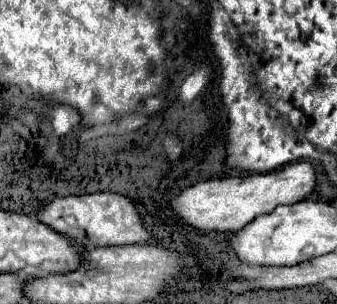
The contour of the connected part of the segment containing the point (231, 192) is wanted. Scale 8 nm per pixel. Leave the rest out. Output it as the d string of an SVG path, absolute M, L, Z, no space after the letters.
M307 161L287 163L271 173L251 173L245 177L225 177L195 183L183 189L173 201L171 209L191 227L199 231L237 231L251 223L257 215L271 213L279 205L303 201L315 187L315 171Z

